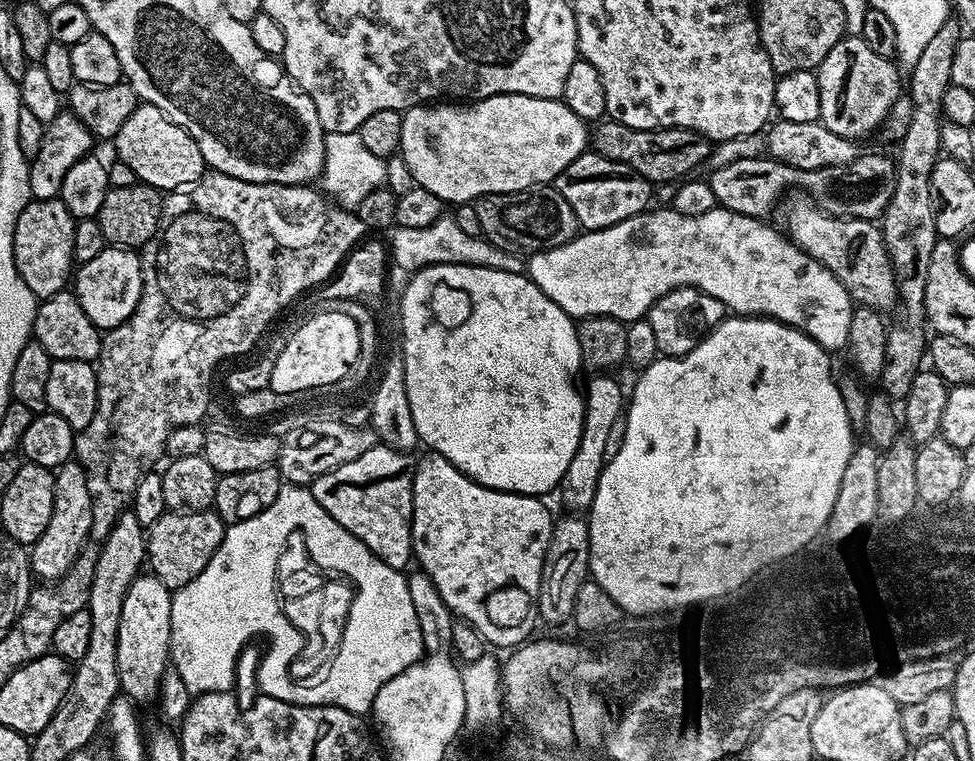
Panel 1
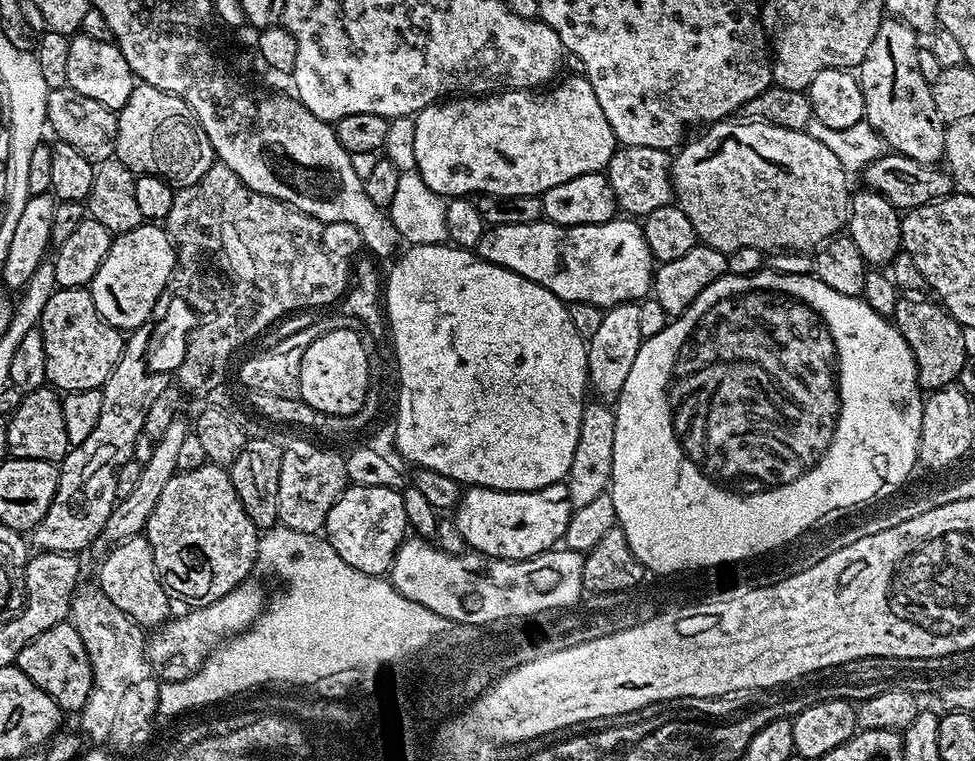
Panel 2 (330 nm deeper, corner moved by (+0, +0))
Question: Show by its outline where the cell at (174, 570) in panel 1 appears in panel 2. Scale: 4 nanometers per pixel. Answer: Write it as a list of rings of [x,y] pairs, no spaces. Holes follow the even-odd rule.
[[[207,463],[198,466],[198,470],[176,472],[158,497],[157,505],[149,516],[146,535],[154,554],[156,573],[164,581],[164,587],[169,593],[176,595],[177,592],[201,605],[212,604],[230,594],[251,577],[248,575],[252,567],[255,569],[258,564],[258,529],[254,522],[250,522],[250,514],[242,510],[242,502],[238,502],[229,469],[219,464]]]

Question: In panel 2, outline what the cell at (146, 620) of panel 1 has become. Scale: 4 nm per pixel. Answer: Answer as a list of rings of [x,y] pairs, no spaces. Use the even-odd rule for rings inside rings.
[[[136,535],[122,541],[99,562],[101,562],[98,581],[100,591],[104,592],[106,598],[110,598],[110,602],[114,602],[114,606],[118,606],[118,610],[125,612],[135,624],[148,630],[155,630],[169,619],[170,593],[156,573],[154,554],[147,535]]]

